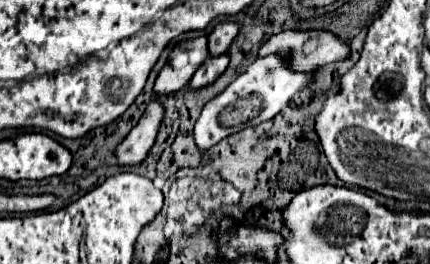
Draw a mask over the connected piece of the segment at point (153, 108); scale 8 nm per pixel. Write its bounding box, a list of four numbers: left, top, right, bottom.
[114,98,164,166]

